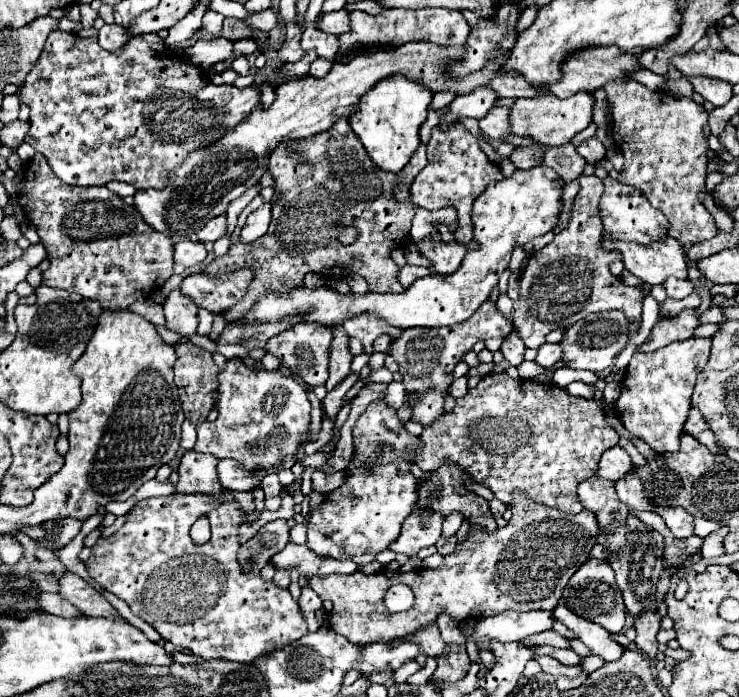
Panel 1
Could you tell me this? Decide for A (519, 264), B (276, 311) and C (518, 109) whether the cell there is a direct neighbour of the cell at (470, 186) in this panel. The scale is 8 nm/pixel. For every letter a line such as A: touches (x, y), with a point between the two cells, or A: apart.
A: apart
B: touches (475, 200)
C: apart

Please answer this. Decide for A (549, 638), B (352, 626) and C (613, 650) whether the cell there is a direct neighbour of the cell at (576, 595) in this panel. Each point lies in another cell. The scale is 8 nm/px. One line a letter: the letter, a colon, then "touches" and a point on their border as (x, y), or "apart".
A: apart
B: touches (570, 579)
C: touches (585, 618)

